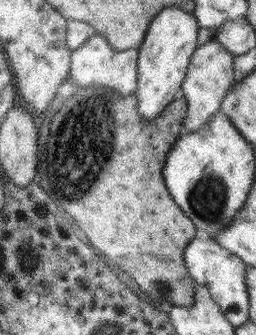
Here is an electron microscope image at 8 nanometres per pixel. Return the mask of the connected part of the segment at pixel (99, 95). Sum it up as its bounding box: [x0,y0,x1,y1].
[47,86,198,306]

